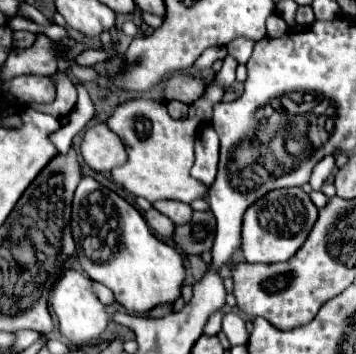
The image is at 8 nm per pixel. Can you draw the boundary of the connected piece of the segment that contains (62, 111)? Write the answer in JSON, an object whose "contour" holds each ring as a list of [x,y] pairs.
{"contour":[[[59,71],[59,73],[55,73],[55,77],[57,77],[57,99],[49,105],[39,105],[37,109],[43,113],[49,113],[49,115],[55,115],[55,117],[65,117],[71,113],[71,109],[77,103],[77,89],[71,83],[69,73]]]}

